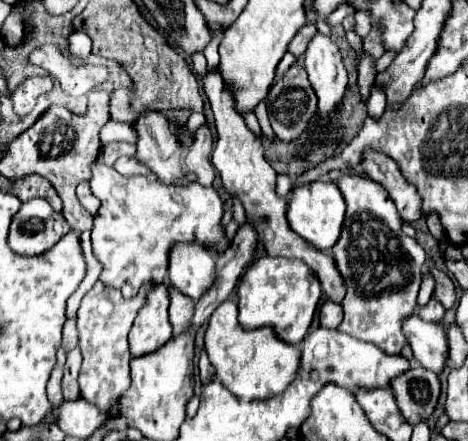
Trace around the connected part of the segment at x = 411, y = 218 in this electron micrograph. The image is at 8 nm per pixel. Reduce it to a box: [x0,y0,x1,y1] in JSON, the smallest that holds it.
[362,154,424,224]

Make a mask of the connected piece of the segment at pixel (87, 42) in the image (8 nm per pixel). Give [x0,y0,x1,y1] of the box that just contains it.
[70,30,92,58]

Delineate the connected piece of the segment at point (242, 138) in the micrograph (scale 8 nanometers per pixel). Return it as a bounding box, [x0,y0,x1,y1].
[202,70,346,302]

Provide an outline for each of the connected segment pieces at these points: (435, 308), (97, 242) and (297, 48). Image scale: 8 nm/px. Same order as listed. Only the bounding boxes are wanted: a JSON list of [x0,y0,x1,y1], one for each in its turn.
[[418,296,444,322],[90,160,230,298],[288,24,316,58]]

